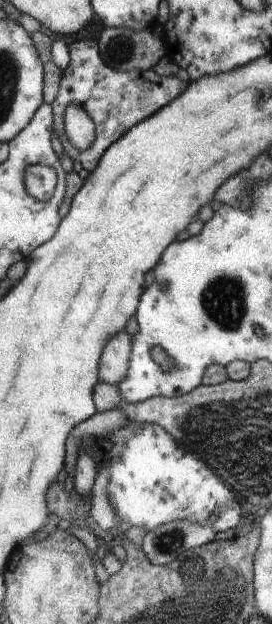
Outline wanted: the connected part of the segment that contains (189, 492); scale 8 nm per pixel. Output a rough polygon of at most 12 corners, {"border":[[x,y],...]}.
{"border":[[160,425],[85,436],[123,528],[177,520],[217,534],[239,497]]}

